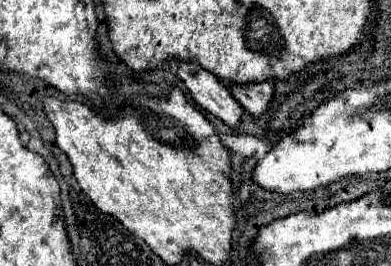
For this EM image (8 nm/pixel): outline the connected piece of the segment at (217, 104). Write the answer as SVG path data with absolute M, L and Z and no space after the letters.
M177 63L177 77L185 83L191 99L207 113L219 117L229 127L239 127L243 107L235 101L231 91L213 73L197 63Z

